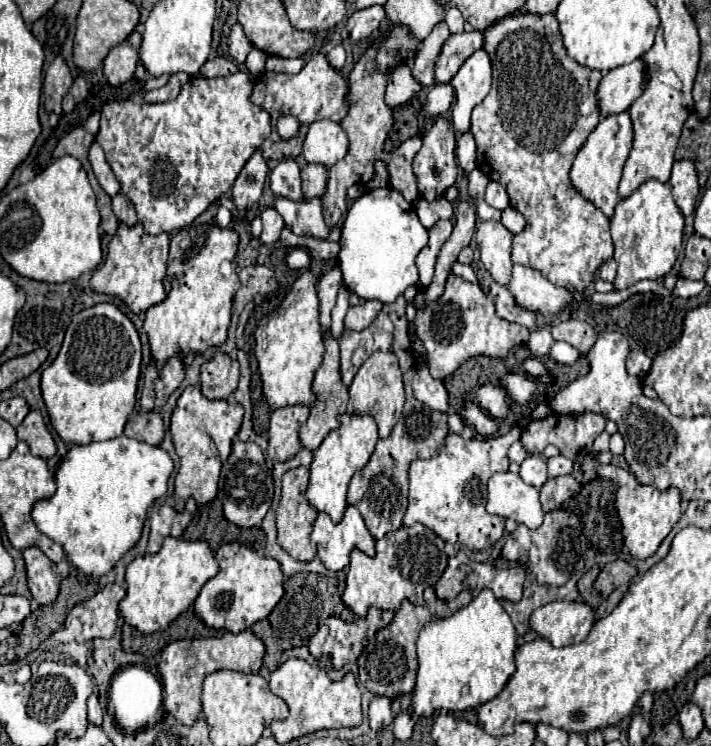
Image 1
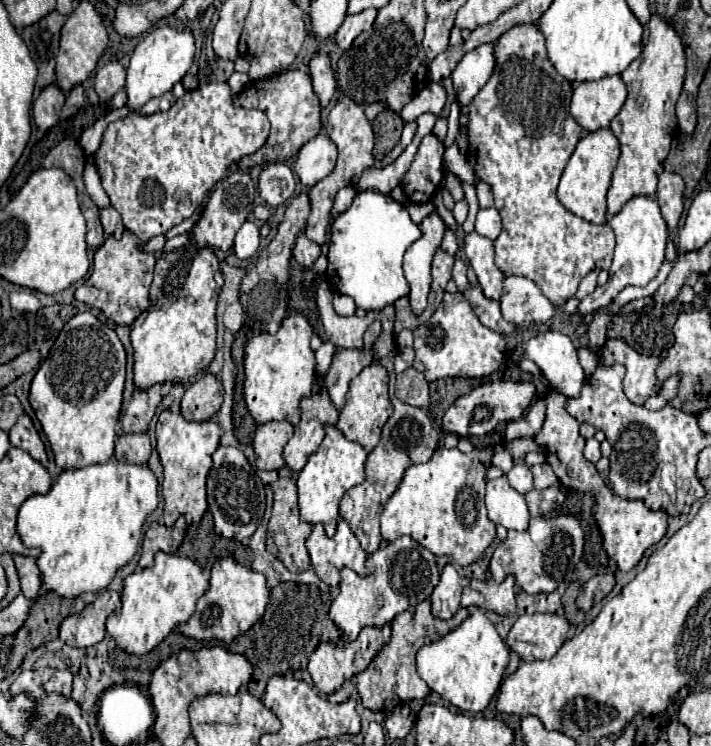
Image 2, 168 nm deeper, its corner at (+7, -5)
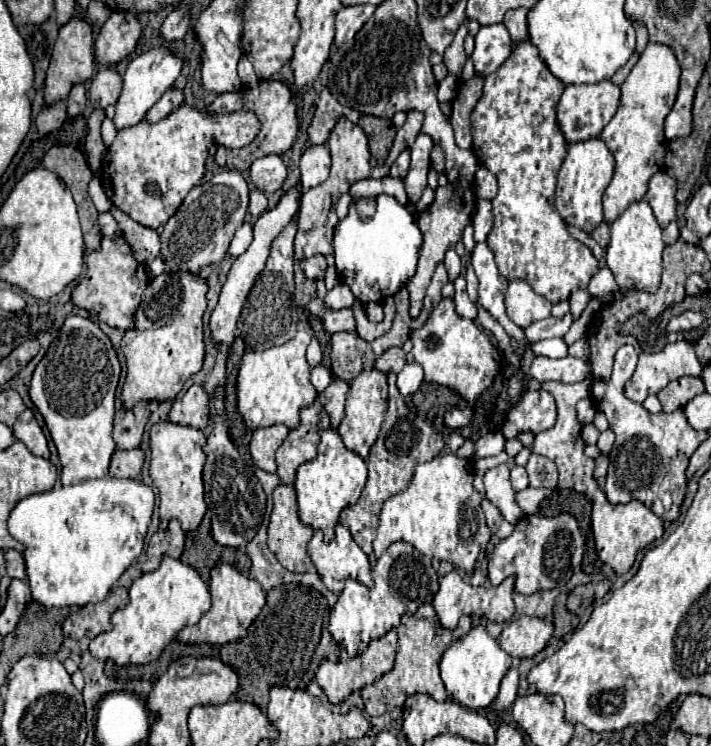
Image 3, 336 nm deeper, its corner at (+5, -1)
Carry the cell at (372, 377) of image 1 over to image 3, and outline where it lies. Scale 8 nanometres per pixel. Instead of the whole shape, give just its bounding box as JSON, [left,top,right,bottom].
[338,369,388,459]

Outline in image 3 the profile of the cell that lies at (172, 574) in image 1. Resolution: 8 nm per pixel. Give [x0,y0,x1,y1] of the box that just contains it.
[90,557,210,667]

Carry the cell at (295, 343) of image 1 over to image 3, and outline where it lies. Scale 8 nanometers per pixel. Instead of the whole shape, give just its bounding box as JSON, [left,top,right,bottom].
[236,321,316,429]

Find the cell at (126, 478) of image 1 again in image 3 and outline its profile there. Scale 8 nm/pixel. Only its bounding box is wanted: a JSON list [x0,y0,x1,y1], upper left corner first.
[8,477,154,607]

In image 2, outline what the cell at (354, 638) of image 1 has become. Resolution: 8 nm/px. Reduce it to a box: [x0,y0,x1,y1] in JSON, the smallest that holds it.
[308,623,391,695]

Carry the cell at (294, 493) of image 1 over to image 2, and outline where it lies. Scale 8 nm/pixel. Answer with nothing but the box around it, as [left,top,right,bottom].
[268,477,312,571]

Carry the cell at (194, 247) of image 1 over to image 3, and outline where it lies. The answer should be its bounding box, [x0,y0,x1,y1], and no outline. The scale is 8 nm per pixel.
[120,273,208,409]

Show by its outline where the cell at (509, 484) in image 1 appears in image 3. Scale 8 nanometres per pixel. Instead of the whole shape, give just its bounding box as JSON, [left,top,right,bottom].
[484,463,524,525]

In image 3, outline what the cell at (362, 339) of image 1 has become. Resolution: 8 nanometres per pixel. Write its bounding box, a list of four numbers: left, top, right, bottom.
[318,379,348,429]

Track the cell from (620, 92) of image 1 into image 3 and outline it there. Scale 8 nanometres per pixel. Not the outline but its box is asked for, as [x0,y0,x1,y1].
[556,81,620,143]

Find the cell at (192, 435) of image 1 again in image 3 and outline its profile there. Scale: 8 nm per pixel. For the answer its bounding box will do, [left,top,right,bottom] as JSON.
[150,421,206,531]

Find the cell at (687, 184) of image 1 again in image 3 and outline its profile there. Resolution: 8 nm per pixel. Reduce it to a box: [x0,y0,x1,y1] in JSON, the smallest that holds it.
[644,171,676,229]

